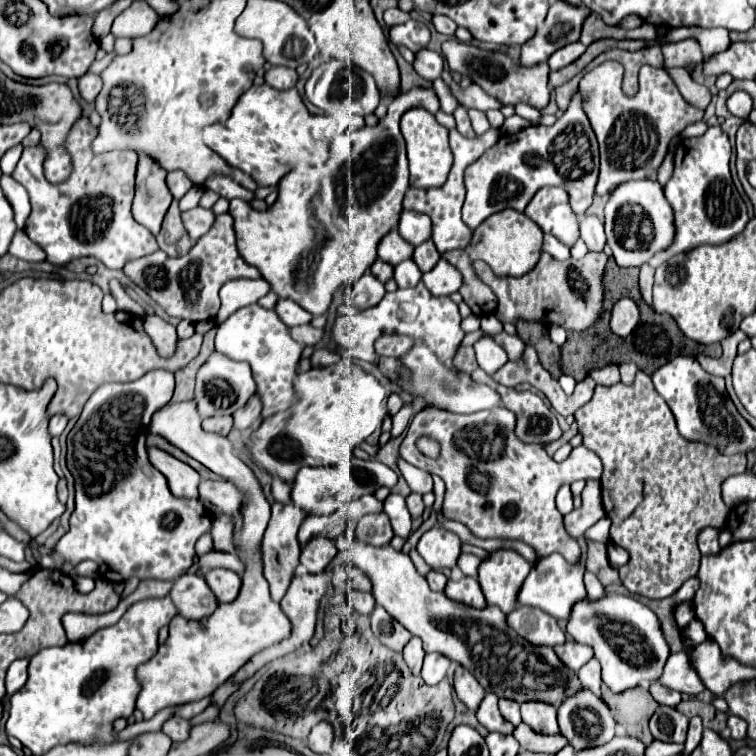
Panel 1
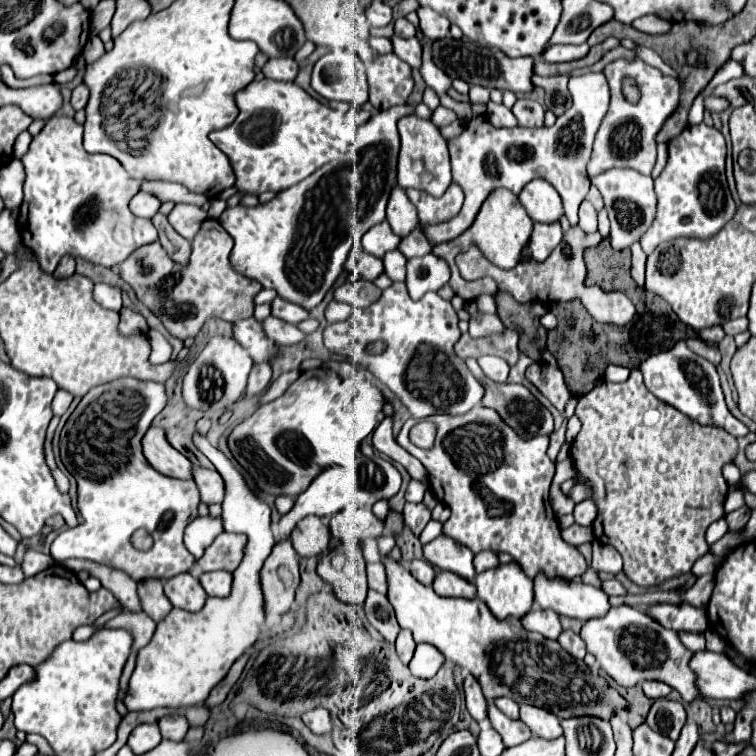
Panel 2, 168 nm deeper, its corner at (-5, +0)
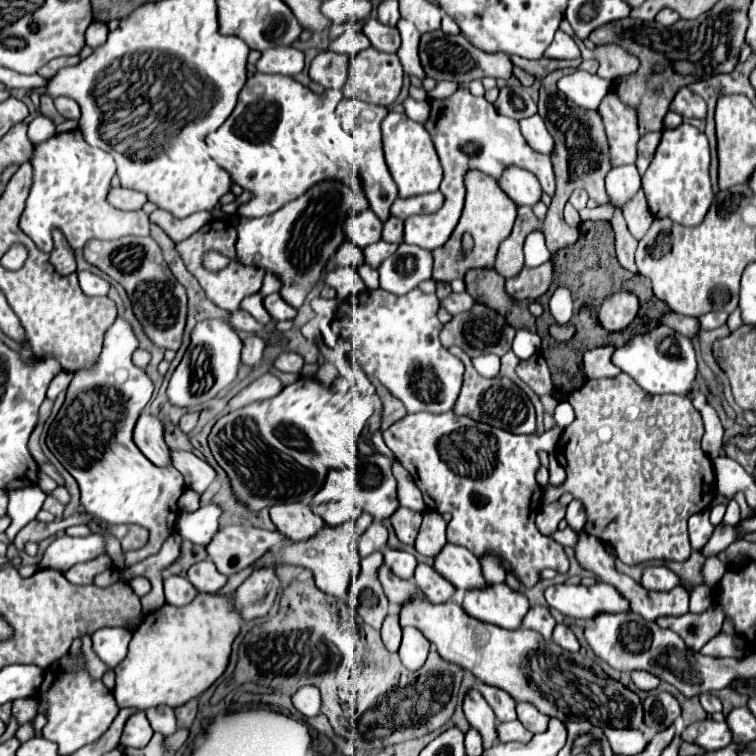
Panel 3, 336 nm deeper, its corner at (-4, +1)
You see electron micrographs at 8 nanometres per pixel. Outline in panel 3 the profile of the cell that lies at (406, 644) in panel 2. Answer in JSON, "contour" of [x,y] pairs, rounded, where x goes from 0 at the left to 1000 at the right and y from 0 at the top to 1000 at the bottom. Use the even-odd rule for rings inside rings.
{"contour":[[[517,803],[507,829],[504,829],[507,851],[515,861],[525,864],[530,856],[530,827],[528,827],[528,803]]]}

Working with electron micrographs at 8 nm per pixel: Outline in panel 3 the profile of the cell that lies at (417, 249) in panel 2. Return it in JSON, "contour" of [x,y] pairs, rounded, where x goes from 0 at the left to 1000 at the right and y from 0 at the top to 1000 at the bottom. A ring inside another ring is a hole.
{"contour":[[[520,287],[517,292],[507,295],[507,316],[515,321],[530,324],[533,321],[533,292]]]}

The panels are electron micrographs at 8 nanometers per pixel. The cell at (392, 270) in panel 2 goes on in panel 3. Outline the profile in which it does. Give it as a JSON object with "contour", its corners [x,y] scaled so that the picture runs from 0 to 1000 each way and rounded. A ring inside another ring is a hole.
{"contour":[[[501,319],[501,321],[493,321],[491,327],[483,327],[480,335],[483,335],[483,348],[491,351],[493,356],[499,356],[512,340],[517,340],[520,335],[525,332],[525,324],[522,321],[509,321],[509,319]]]}

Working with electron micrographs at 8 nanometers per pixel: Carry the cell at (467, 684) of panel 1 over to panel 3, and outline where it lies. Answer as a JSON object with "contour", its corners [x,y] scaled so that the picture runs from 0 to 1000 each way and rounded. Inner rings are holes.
{"contour":[[[631,911],[618,914],[615,927],[612,927],[612,940],[615,940],[615,948],[623,956],[623,962],[628,962],[639,972],[642,991],[649,988],[657,978],[657,967],[655,967],[657,951],[655,951],[655,943],[649,940],[649,935],[644,933],[644,927],[639,925],[639,919]]]}

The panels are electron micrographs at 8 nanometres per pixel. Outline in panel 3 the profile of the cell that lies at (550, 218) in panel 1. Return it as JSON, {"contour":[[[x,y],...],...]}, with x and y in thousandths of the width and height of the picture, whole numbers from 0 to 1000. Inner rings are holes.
{"contour":[[[673,221],[660,242],[663,242],[663,250],[684,271],[708,274],[708,269],[716,266],[718,250],[716,250],[713,237],[702,226],[694,226],[694,224],[687,224],[687,221]]]}

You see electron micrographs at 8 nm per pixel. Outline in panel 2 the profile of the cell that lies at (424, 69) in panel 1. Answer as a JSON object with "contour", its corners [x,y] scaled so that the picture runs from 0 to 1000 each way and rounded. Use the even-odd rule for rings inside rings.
{"contour":[[[519,48],[519,63],[521,63],[521,71],[540,82],[545,90],[553,90],[556,87],[556,71],[558,71],[558,63],[556,63],[556,56],[550,50],[529,50],[529,48]]]}

